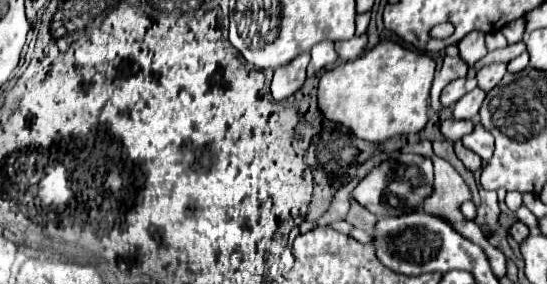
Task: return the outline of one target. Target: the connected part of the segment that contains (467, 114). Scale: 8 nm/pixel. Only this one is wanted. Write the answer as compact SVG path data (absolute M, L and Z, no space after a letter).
M479 88L467 92L455 106L453 106L453 118L457 120L471 120L477 116L481 102L485 98L485 92L481 92Z

